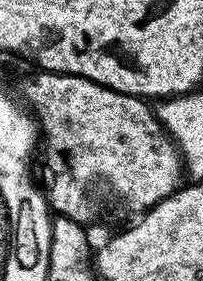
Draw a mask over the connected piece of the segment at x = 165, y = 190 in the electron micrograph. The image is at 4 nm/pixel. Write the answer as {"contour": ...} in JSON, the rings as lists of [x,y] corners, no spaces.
{"contour":[[[44,70],[34,73],[34,76],[22,78],[20,99],[31,109],[43,137],[39,156],[45,159],[45,165],[41,168],[39,184],[44,189],[50,209],[57,216],[66,216],[83,226],[89,226],[100,214],[101,203],[105,199],[118,200],[127,211],[137,212],[133,214],[144,214],[182,187],[181,151],[157,119],[156,111],[152,107],[148,108],[145,105],[148,103],[142,97],[116,92],[82,76]]]}

